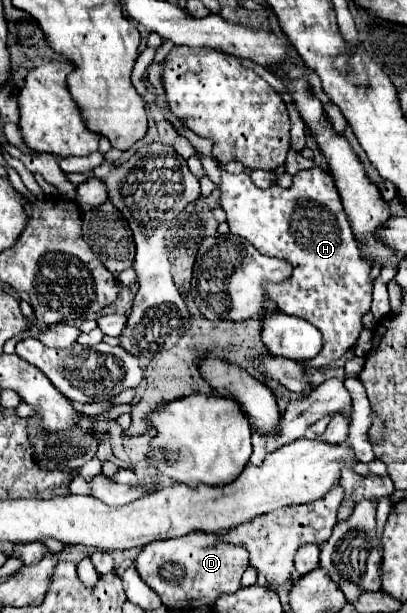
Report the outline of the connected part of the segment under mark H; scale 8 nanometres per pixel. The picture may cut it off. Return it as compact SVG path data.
M310 168L302 170L294 176L292 188L282 186L270 186L266 190L260 190L252 184L248 174L228 174L222 170L222 182L220 182L220 206L228 216L228 226L232 234L244 236L260 254L270 258L282 258L292 264L292 276L286 278L280 284L268 284L266 294L270 300L276 302L278 310L286 314L294 314L300 318L306 318L312 326L316 326L322 334L322 350L312 362L300 362L304 368L322 368L330 362L344 356L358 340L364 324L362 316L370 310L372 302L372 258L362 254L360 242L354 238L348 216L342 208L340 194L336 192L334 178L328 176L322 168Z

